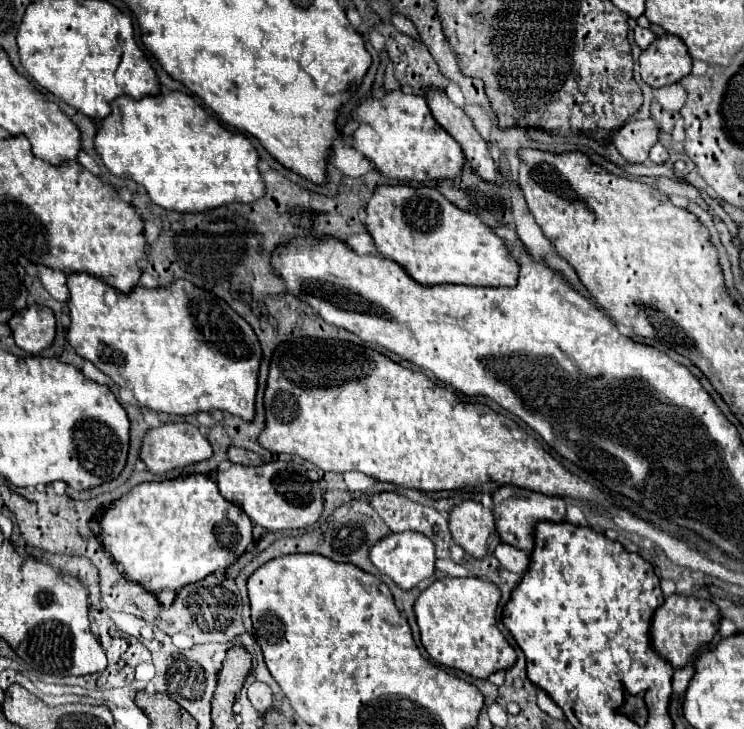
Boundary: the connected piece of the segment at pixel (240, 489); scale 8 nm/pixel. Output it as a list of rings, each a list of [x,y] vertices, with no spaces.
[[[273,460],[261,466],[243,466],[243,464],[231,464],[225,472],[217,474],[217,486],[219,492],[233,504],[237,504],[249,518],[253,524],[263,526],[269,532],[279,532],[279,530],[297,530],[297,528],[307,528],[313,526],[321,512],[323,512],[323,488],[319,486],[319,476],[315,470],[307,470],[301,464],[295,462],[281,462],[281,460]]]

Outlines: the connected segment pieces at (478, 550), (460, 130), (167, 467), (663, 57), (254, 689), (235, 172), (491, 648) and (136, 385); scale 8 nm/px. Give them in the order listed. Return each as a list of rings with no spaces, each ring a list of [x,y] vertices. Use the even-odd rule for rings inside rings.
[[[465,500],[451,512],[453,540],[475,558],[483,558],[493,552],[497,540],[497,526],[493,512],[479,502]]]
[[[429,88],[427,94],[427,104],[431,108],[433,118],[461,144],[469,166],[487,182],[493,182],[497,176],[497,164],[491,158],[487,142],[481,138],[477,128],[473,126],[471,118],[467,112],[459,106],[455,106],[443,90]]]
[[[167,422],[159,428],[153,428],[143,438],[143,446],[141,446],[141,460],[145,462],[147,470],[153,474],[159,474],[159,476],[163,476],[175,468],[183,468],[183,466],[207,460],[211,454],[213,454],[213,448],[211,448],[209,440],[199,432],[197,426],[193,426],[189,422]]]
[[[663,34],[641,52],[639,66],[643,82],[651,88],[661,88],[689,76],[693,60],[683,40],[677,40],[673,34]]]
[[[253,682],[249,688],[247,688],[247,696],[249,696],[249,700],[251,700],[251,704],[257,708],[257,710],[261,710],[261,712],[265,712],[269,706],[271,706],[271,688],[267,686],[267,684],[263,684],[263,682]]]
[[[181,92],[145,96],[141,100],[133,100],[129,96],[117,98],[111,106],[111,114],[101,122],[95,146],[103,164],[115,176],[129,178],[145,186],[149,198],[165,210],[205,212],[233,202],[251,204],[265,194],[265,182],[257,168],[259,154],[249,138],[243,132],[231,132],[221,126],[215,116],[201,108],[191,96]]]
[[[445,578],[433,582],[415,602],[421,644],[433,662],[457,668],[475,678],[489,678],[493,672],[515,664],[517,654],[495,624],[495,610],[501,590],[481,578]]]
[[[89,274],[67,276],[67,286],[71,292],[67,302],[71,316],[67,330],[69,344],[79,356],[91,360],[101,372],[113,378],[115,384],[133,392],[141,406],[173,416],[221,410],[243,420],[255,418],[257,378],[263,358],[261,344],[253,328],[225,300],[187,280],[177,280],[157,290],[137,286],[129,296]]]

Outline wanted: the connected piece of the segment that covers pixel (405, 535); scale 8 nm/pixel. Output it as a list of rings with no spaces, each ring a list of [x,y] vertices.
[[[391,532],[371,548],[371,562],[399,588],[411,590],[435,572],[435,544],[421,532]]]

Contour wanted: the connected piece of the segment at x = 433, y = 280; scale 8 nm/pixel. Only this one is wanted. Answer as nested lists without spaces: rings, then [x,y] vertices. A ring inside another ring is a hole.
[[[379,186],[367,208],[367,232],[377,250],[403,266],[423,286],[469,284],[469,286],[513,286],[519,264],[505,242],[479,216],[461,212],[437,190],[421,186]]]

